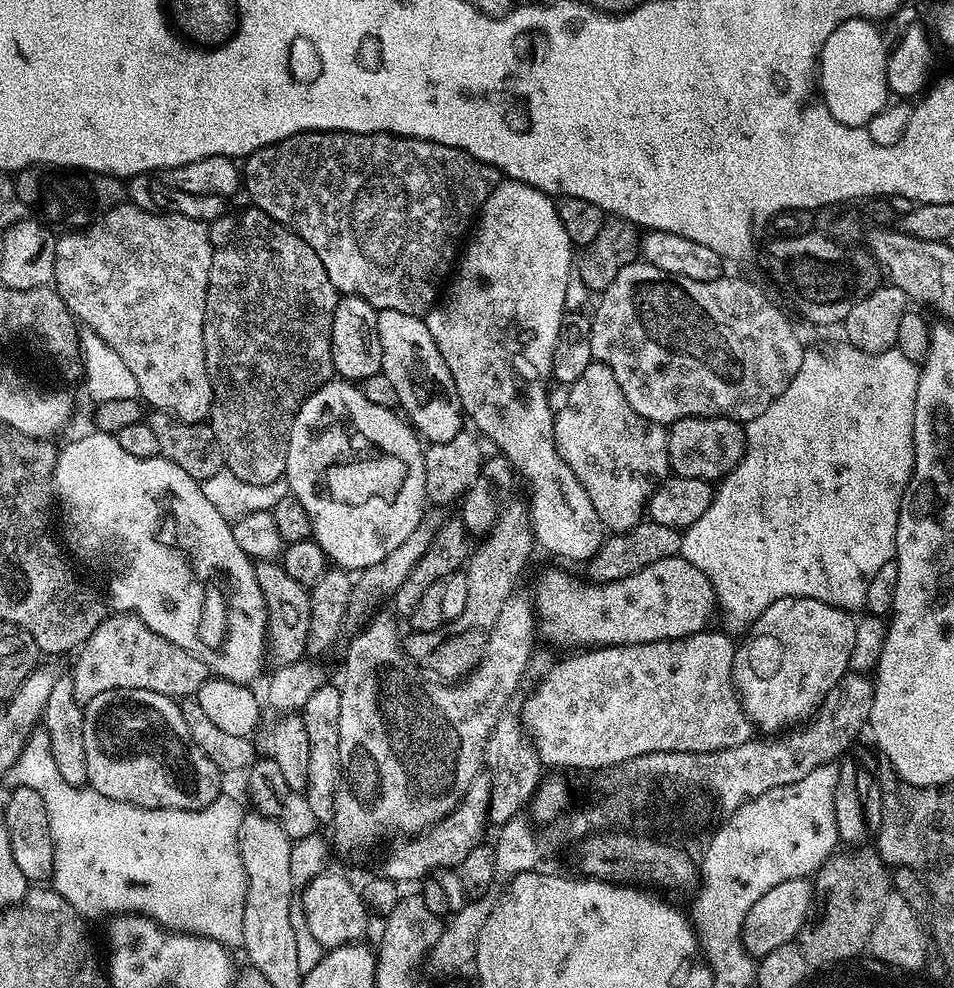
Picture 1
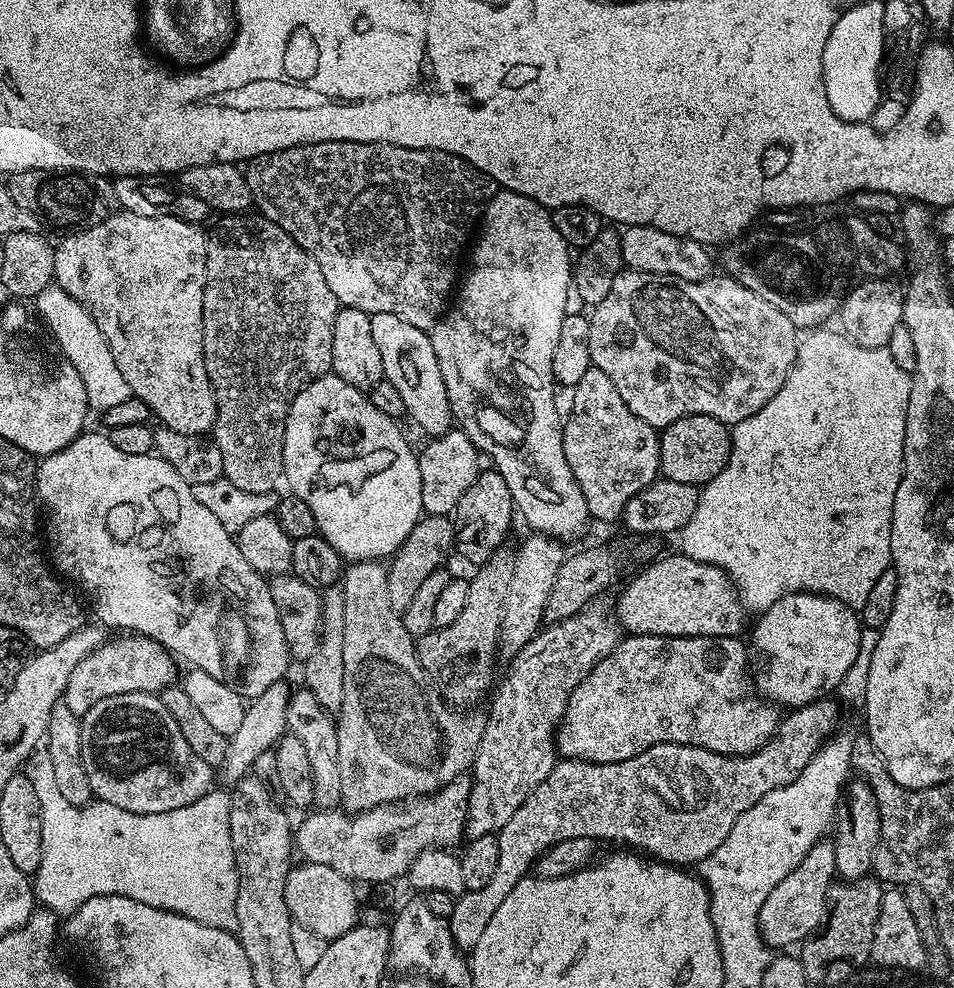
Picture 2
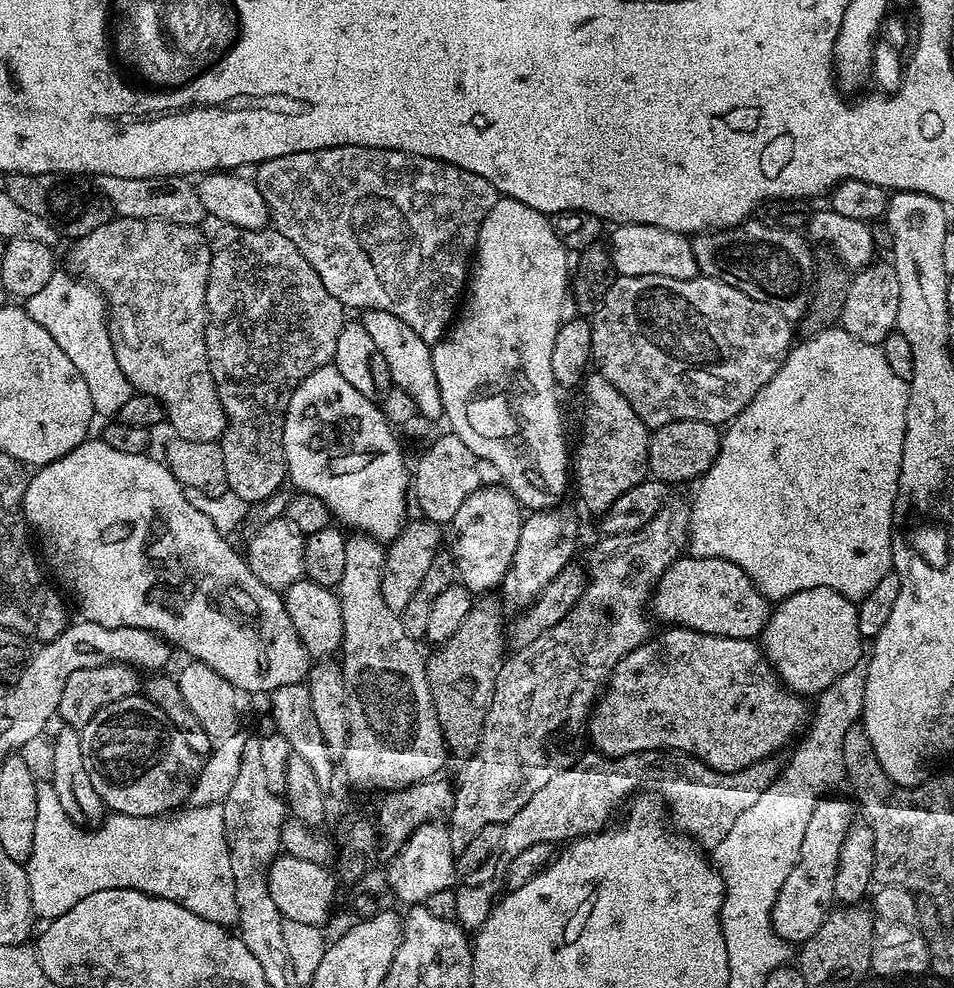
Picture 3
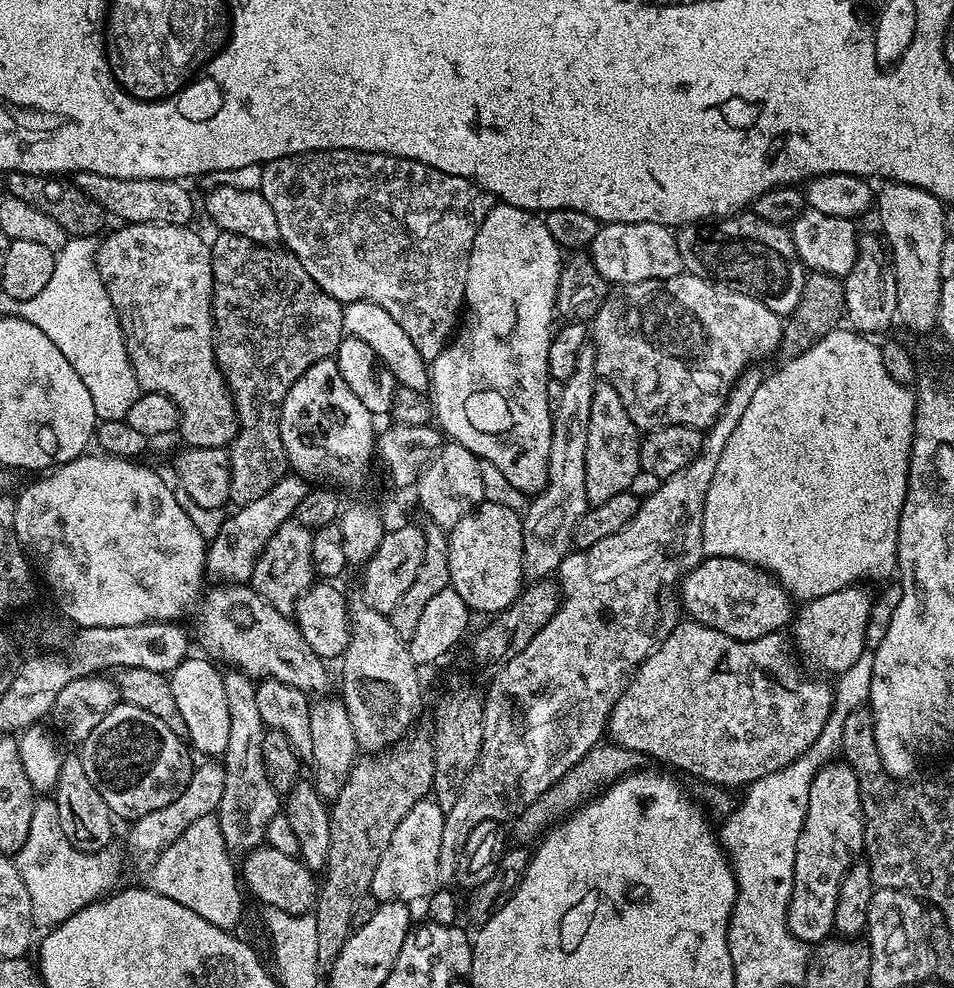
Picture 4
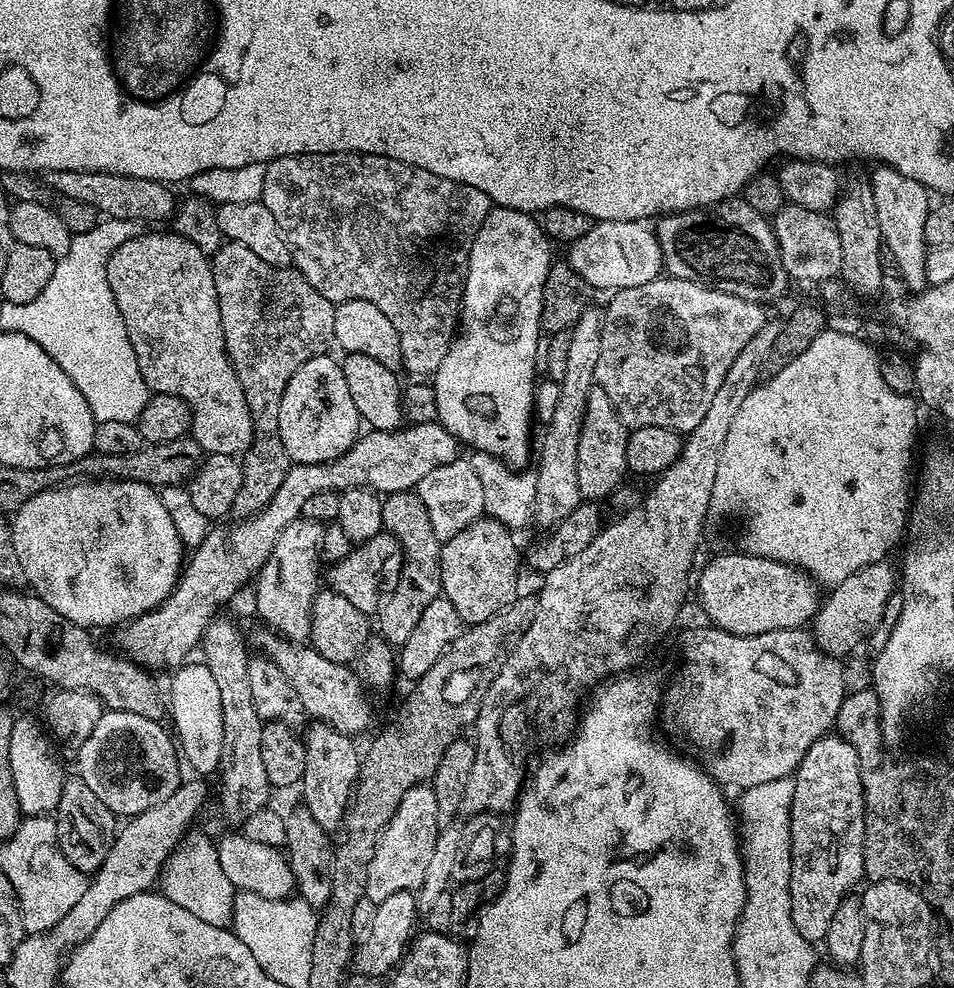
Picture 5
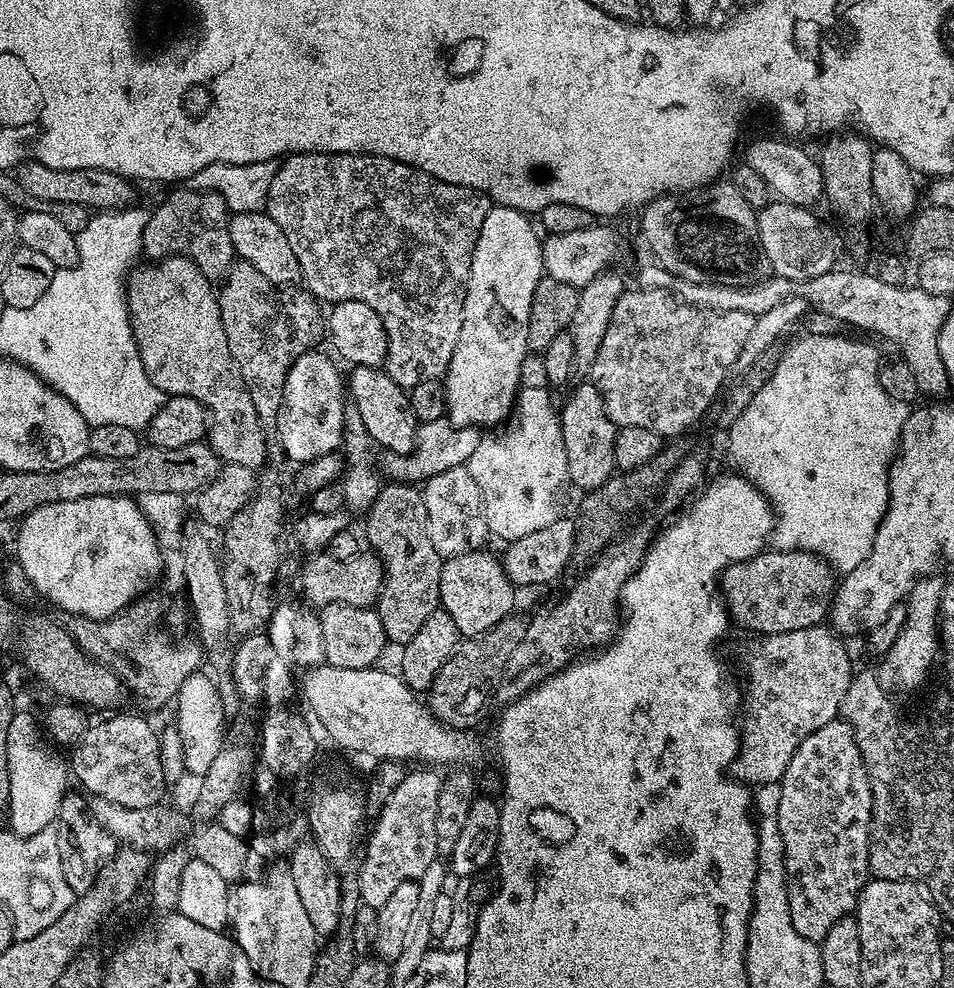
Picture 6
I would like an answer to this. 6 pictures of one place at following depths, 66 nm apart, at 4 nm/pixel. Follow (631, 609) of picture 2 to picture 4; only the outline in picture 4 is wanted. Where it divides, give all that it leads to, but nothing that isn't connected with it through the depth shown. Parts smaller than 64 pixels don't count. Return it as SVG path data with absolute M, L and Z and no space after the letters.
M705 556L678 585L683 611L700 624L735 640L757 640L787 629L794 615L794 600L776 577L753 564L729 556Z

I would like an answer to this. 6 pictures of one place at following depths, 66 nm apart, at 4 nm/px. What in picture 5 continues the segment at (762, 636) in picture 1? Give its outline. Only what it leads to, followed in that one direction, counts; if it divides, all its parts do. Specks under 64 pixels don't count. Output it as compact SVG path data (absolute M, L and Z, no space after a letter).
M888 562L871 564L846 578L841 584L835 585L832 592L827 593L810 624L810 631L816 638L816 645L827 656L844 658L847 652L867 641L868 635L878 626L882 618L882 610L886 610L886 602L898 588L898 576L892 573Z

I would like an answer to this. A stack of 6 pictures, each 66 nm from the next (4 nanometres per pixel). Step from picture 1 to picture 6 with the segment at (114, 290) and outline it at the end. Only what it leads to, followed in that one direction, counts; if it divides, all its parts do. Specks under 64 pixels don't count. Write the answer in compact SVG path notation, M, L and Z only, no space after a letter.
M165 256L159 262L144 262L141 268L133 267L126 280L128 317L150 382L158 386L165 397L185 396L198 398L198 402L202 402L210 421L206 443L224 464L260 470L268 460L269 433L258 418L258 410L254 410L254 398L250 398L250 390L238 370L238 362L234 362L230 354L220 317L218 292L215 287L212 289L212 284L213 281L204 276L187 256Z

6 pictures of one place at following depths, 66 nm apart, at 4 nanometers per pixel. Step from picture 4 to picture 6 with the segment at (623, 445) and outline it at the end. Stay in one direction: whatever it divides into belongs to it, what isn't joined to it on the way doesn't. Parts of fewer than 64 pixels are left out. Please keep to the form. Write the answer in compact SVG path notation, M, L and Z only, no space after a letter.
M591 382L580 385L568 396L568 401L559 409L562 438L565 440L568 479L580 490L591 490L605 484L617 471L614 458L614 442L618 426L606 414L602 394Z

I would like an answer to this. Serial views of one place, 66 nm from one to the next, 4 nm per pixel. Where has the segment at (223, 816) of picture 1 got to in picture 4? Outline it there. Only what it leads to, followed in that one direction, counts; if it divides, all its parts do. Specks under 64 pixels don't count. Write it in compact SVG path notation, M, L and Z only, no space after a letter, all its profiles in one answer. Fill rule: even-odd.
M37 799L26 844L14 854L16 869L30 894L33 925L41 924L44 930L54 928L87 904L101 899L116 880L116 860L110 853L108 850L81 852L62 830L55 799ZM215 815L203 816L198 818L198 822L186 826L184 833L156 859L155 864L151 865L150 887L153 892L162 894L166 898L174 898L174 902L182 902L182 906L186 906L186 910L194 910L194 914L198 914L198 918L206 918L206 922L219 928L236 930L240 919L244 916L244 900L240 897L242 884L238 879L238 868L237 865L236 868L232 865L231 859L233 860L233 857L222 838L220 823L217 822Z

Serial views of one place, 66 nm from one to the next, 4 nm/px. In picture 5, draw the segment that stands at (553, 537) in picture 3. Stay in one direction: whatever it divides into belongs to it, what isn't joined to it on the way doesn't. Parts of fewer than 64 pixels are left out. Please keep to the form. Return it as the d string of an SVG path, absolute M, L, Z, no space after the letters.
M589 306L582 310L582 318L571 331L570 347L566 354L566 374L558 381L560 397L552 408L552 417L548 420L548 429L544 432L544 441L539 441L538 456L540 452L540 470L535 471L537 496L534 502L532 515L535 523L540 523L544 530L551 530L564 521L579 504L582 503L580 487L578 486L578 438L582 434L582 422L586 414L586 398L590 398L590 390L596 382L596 371L598 370L598 357L602 351L602 319L601 309Z

